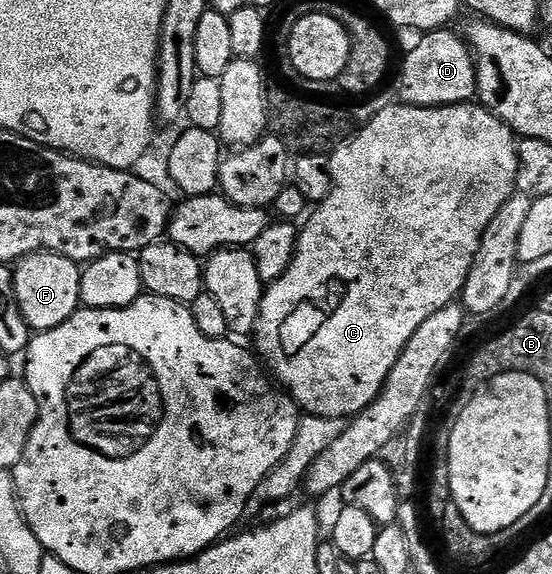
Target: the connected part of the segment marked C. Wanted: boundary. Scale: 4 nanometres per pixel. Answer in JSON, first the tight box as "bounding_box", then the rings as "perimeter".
{"bounding_box":[253,101,520,420],"perimeter":[[[475,101],[440,107],[396,106],[377,112],[360,131],[358,128],[330,152],[329,197],[310,212],[311,220],[309,215],[302,224],[299,241],[295,244],[295,256],[291,258],[289,269],[263,292],[261,313],[253,336],[256,347],[254,350],[265,364],[266,370],[281,384],[282,390],[286,391],[304,412],[312,415],[344,420],[346,417],[359,415],[370,406],[383,390],[383,382],[389,377],[393,365],[397,365],[397,357],[401,357],[405,345],[409,345],[409,337],[413,337],[413,333],[417,333],[421,324],[433,317],[437,309],[445,309],[445,305],[456,302],[462,296],[469,269],[481,245],[481,237],[485,229],[489,229],[489,221],[497,217],[497,209],[501,209],[507,198],[517,191],[520,165],[516,136],[511,128],[486,107]]]}

